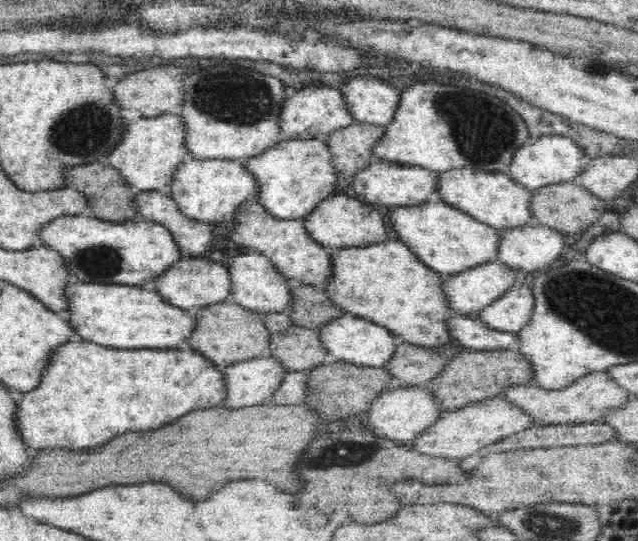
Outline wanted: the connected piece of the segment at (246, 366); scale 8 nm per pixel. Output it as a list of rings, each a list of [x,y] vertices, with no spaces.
[[[268,354],[253,359],[238,360],[221,369],[225,375],[225,405],[249,407],[269,402],[287,372],[277,358]]]

